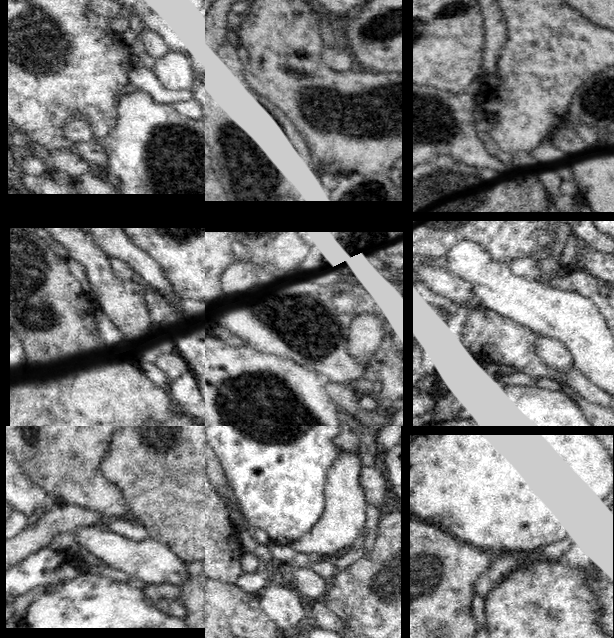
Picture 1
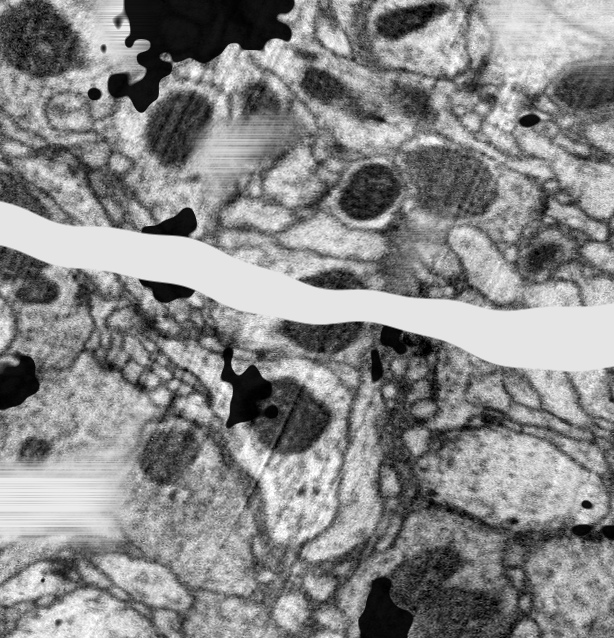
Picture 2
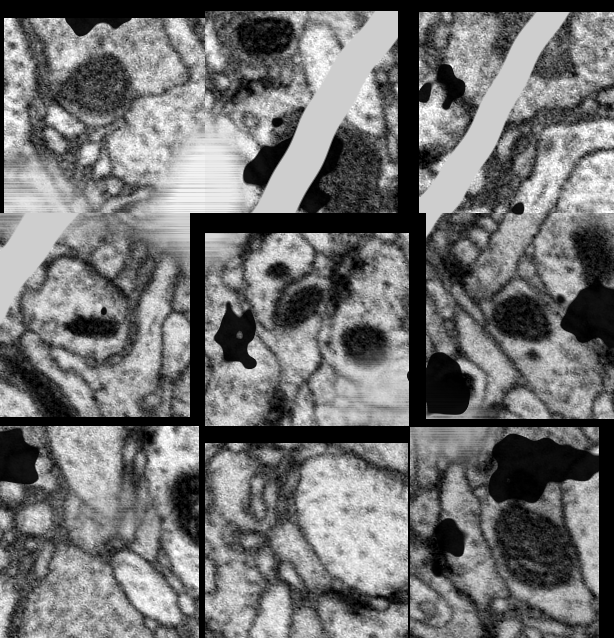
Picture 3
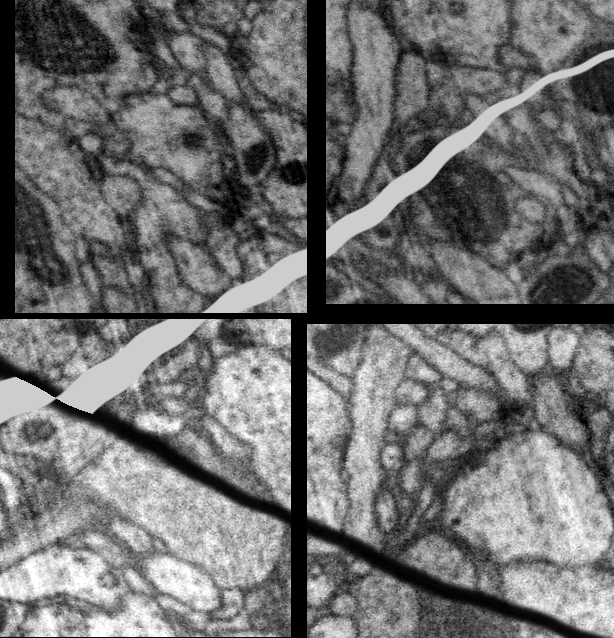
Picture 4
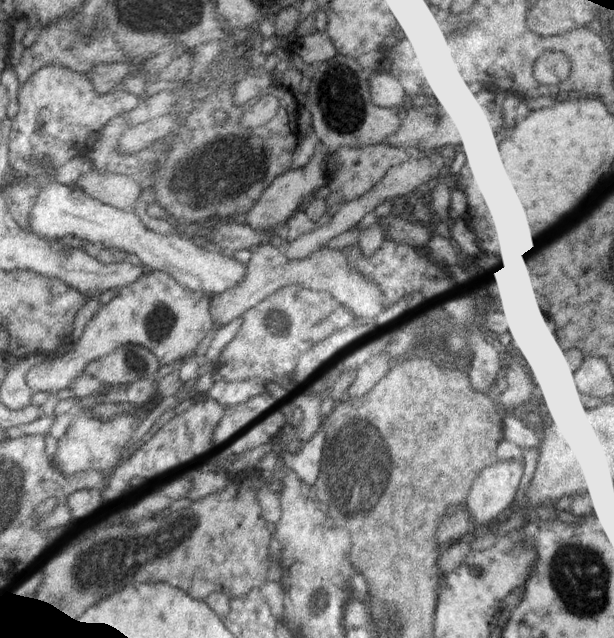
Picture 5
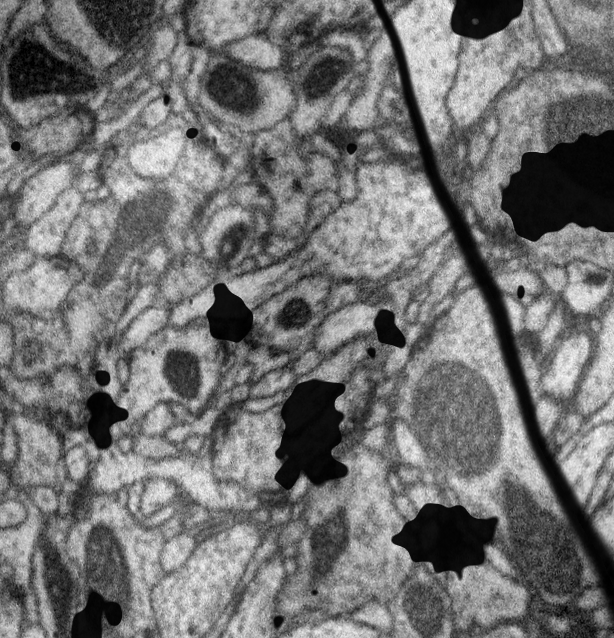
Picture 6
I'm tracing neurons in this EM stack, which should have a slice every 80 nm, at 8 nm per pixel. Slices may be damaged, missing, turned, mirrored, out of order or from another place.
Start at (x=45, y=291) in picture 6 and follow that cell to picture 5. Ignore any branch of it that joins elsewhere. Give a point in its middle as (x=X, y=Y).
(x=62, y=208)

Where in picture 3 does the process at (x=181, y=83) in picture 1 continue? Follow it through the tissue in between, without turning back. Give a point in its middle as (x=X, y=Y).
(x=331, y=420)

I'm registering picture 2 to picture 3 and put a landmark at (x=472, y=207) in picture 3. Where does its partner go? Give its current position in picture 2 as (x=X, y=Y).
(x=414, y=421)

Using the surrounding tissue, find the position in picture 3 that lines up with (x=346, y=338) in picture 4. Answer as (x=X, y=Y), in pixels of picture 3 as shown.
(x=509, y=315)

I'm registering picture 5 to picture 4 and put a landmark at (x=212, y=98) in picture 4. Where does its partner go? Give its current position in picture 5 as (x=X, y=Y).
(x=64, y=392)

